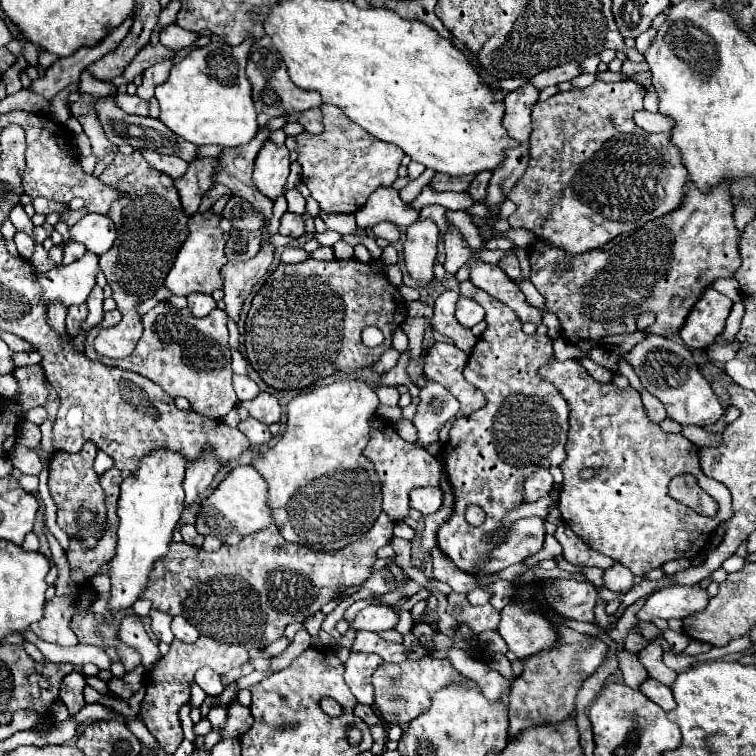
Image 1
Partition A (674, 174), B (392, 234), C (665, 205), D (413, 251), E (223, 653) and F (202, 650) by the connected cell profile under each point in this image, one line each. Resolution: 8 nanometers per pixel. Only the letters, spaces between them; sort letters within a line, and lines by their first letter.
A C
B
D
E F

